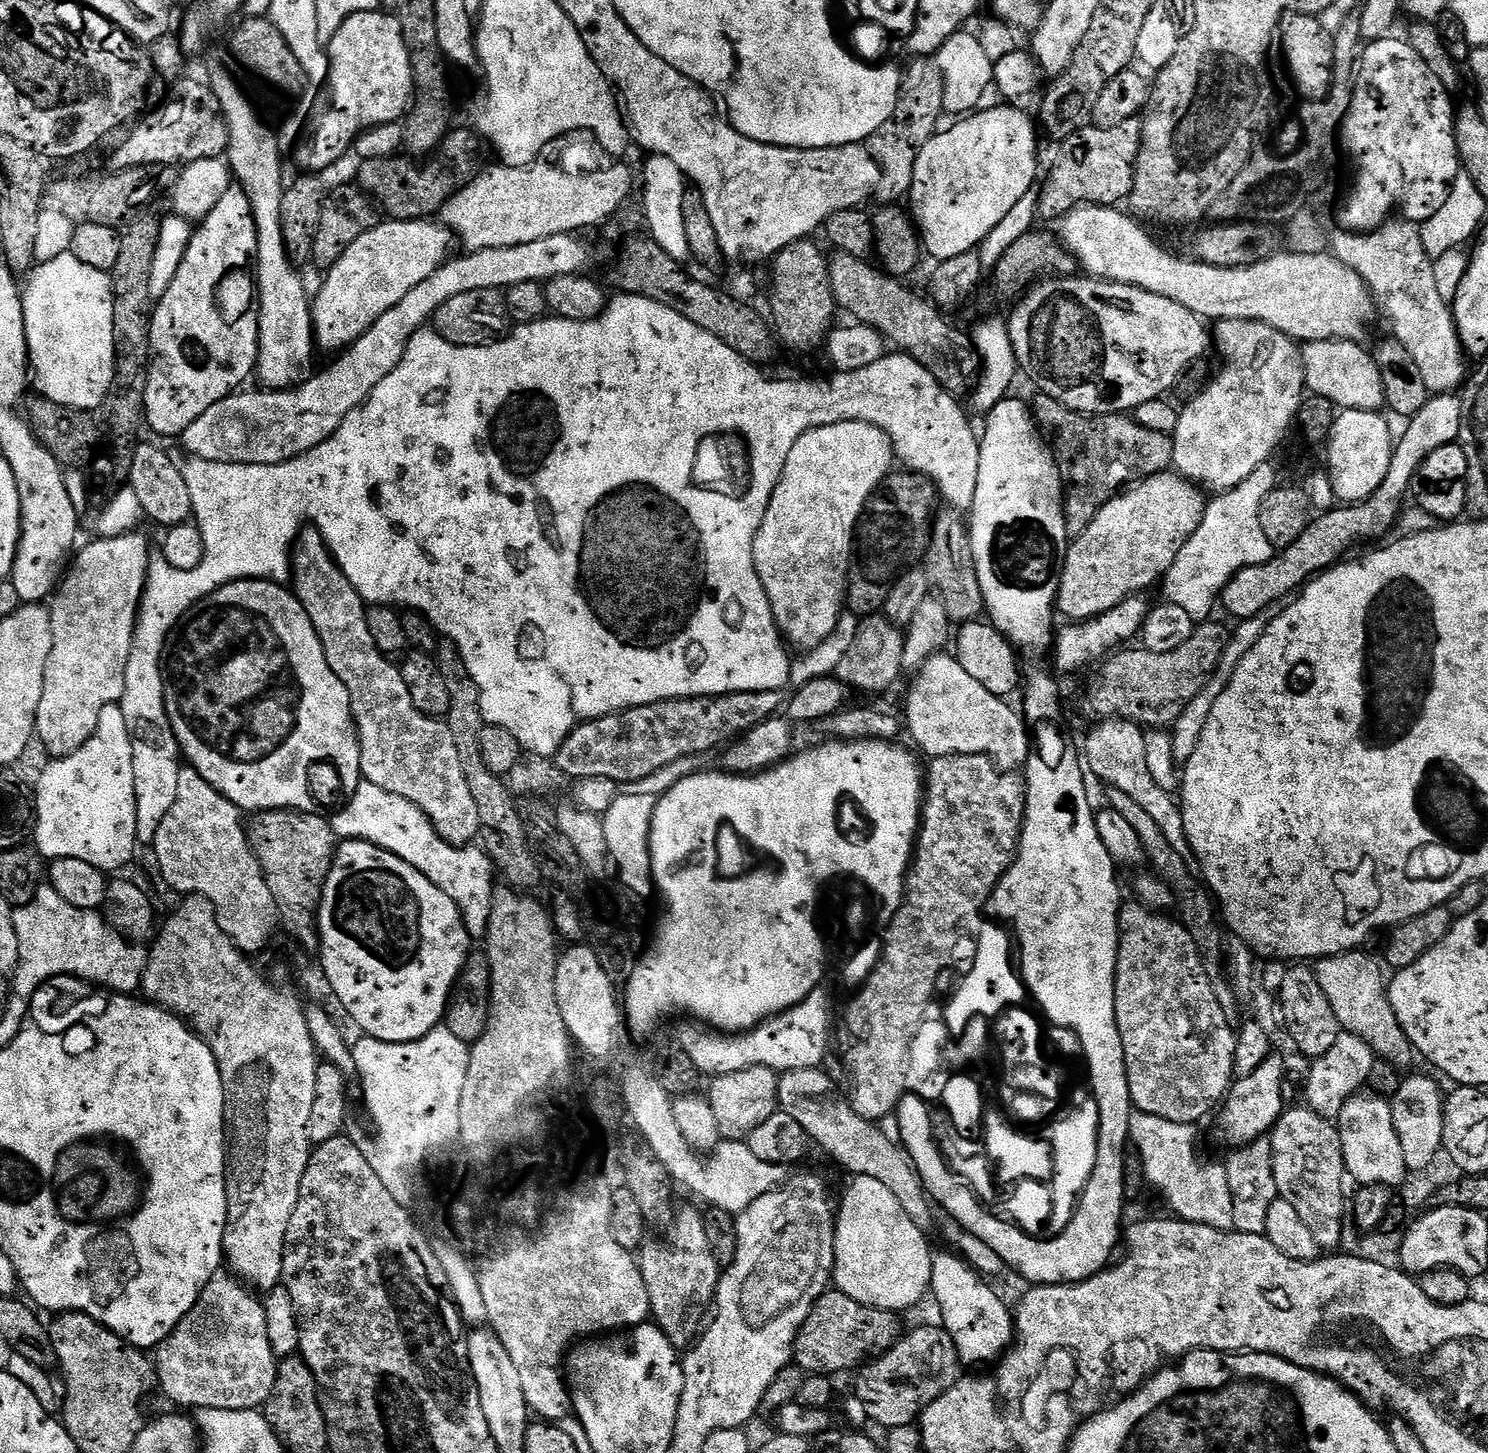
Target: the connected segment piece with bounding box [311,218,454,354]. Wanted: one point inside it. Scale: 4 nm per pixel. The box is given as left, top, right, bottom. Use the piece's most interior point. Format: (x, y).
(387, 262)

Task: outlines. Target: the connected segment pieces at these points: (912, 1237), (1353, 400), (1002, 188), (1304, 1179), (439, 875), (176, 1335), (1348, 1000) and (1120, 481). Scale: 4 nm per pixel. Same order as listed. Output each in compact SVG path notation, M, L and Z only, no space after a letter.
M852 1176L844 1197L838 1200L836 1212L836 1266L834 1269L835 1291L854 1298L854 1302L862 1302L871 1308L881 1308L887 1312L904 1314L923 1296L929 1295L932 1286L933 1249L928 1249L925 1229L914 1226L910 1222L910 1214L902 1210L898 1198L882 1182L865 1176Z
M1314 340L1303 345L1304 383L1313 396L1330 398L1337 409L1380 412L1385 407L1382 374L1375 355L1354 340Z
M1004 106L1008 108L988 108L977 110L971 114L965 115L963 118L957 119L953 128L937 131L935 136L931 136L926 142L926 146L922 146L922 150L918 154L918 158L914 162L914 178L912 179L912 188L908 191L907 199L912 200L912 208L910 207L910 215L919 231L922 241L922 248L925 253L928 252L933 256L933 261L949 260L950 258L958 258L958 254L966 254L973 250L979 249L980 243L990 234L990 230L994 230L994 226L998 226L998 222L1002 222L1002 218L1006 218L1006 214L1010 214L1010 210L1018 202L1018 198L1022 198L1028 191L1033 189L1037 183L1036 180L1036 132L1038 136L1038 124L1035 119L1032 120L1023 112L1022 109L1016 108L1020 106Z
M1307 1106L1289 1107L1272 1127L1270 1139L1279 1199L1290 1202L1290 1206L1298 1210L1298 1218L1306 1222L1320 1249L1339 1249L1342 1222L1346 1216L1344 1147L1339 1127L1329 1117L1320 1116Z
M361 782L356 787L356 792L348 797L346 803L331 817L334 834L341 840L365 840L414 866L438 890L442 890L458 906L460 917L464 920L464 925L469 937L473 941L483 941L488 934L490 926L490 910L492 909L492 898L494 895L494 865L483 847L477 846L457 846L448 844L434 830L434 826L426 818L426 814L416 805L406 802L406 798L398 798L398 794L390 794L390 790L382 790L382 786L374 786L367 782Z
M221 1270L214 1274L214 1278L210 1278L210 1282L206 1282L206 1290L202 1290L202 1294L198 1298L198 1302L194 1302L194 1306L190 1310L190 1314L186 1314L186 1318L182 1318L182 1322L178 1322L178 1326L174 1326L174 1330L170 1335L160 1343L154 1352L154 1367L156 1370L156 1380L158 1388L164 1391L164 1396L172 1404L177 1404L177 1409L188 1410L184 1408L192 1408L191 1410L199 1410L201 1408L209 1408L210 1410L260 1410L267 1404L270 1394L274 1390L274 1382L276 1381L276 1369L278 1367L278 1358L274 1354L274 1350L270 1346L270 1334L266 1334L266 1314L261 1297L255 1291L249 1290L244 1281L239 1276L228 1270Z
M1364 950L1325 956L1314 964L1318 986L1322 986L1322 991L1326 993L1326 998L1330 1001L1330 1006L1334 1006L1334 1014L1338 1014L1338 1022L1343 1031L1365 1040L1377 1058L1385 1060L1395 1068L1408 1070L1407 1068L1418 1060L1418 1053L1412 1047L1410 1038L1406 1038L1394 1014L1394 1006L1390 1006L1388 980L1386 975L1384 976L1385 969L1381 961L1377 960L1372 956L1367 956Z
M1036 394L1030 400L1030 407L1040 435L1056 455L1056 464L1064 479L1064 517L1069 537L1082 535L1090 522L1094 522L1098 510L1121 490L1173 467L1171 435L1148 430L1131 415L1088 416L1043 394Z

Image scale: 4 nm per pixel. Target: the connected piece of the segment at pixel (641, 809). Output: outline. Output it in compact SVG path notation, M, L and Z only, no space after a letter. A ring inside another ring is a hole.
M617 795L610 810L603 813L602 819L606 829L606 842L611 863L616 863L620 871L619 883L625 884L631 892L641 898L653 895L654 881L652 879L652 819L656 809L655 796Z

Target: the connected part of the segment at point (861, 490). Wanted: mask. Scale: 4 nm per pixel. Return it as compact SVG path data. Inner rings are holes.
M861 420L812 428L794 442L794 450L790 450L790 458L786 458L786 470L782 470L782 478L770 498L766 518L762 518L762 526L758 526L758 534L754 538L754 566L758 570L758 578L766 590L766 598L770 598L781 637L793 649L815 648L830 637L838 624L846 608L848 571L854 559L860 515L893 468L890 438L878 426Z

